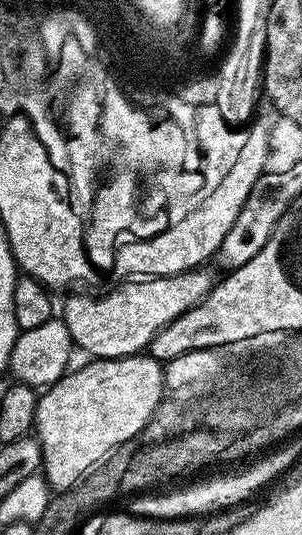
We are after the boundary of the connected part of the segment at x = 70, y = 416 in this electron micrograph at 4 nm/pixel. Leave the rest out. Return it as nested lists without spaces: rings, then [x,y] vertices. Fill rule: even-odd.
[[[150,354],[122,356],[120,360],[95,358],[87,363],[91,364],[76,372],[68,371],[56,384],[50,385],[35,406],[33,436],[39,443],[41,476],[46,487],[56,493],[72,488],[92,468],[102,465],[115,449],[130,445],[130,440],[150,422],[163,396],[164,365]]]

